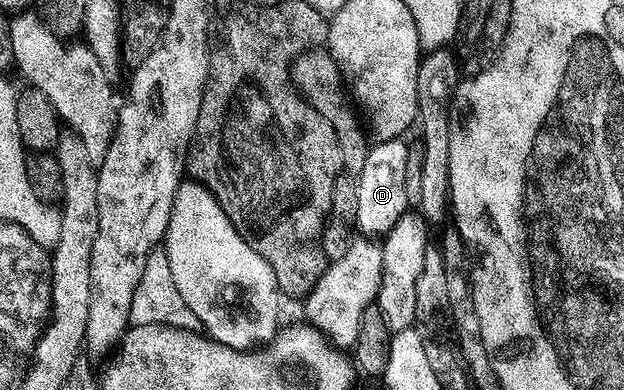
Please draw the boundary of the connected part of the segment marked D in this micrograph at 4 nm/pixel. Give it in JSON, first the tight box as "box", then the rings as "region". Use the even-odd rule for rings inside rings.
{"box":[354,139,410,235],"region":[[[404,139],[395,141],[376,141],[371,146],[366,155],[366,163],[362,167],[362,171],[355,178],[356,195],[354,198],[354,206],[356,205],[356,217],[354,213],[354,225],[361,229],[361,234],[385,235],[389,233],[394,225],[398,223],[398,219],[403,213],[409,212],[410,194],[406,191],[406,159],[408,158],[409,142]]]}

